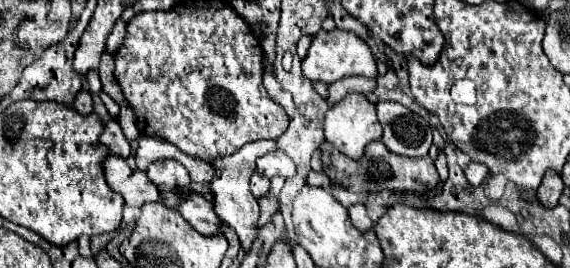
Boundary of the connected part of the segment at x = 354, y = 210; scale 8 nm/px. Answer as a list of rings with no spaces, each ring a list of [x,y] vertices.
[[[359,203],[359,205],[351,205],[351,209],[349,209],[349,217],[351,217],[353,227],[355,227],[357,231],[361,231],[361,233],[367,233],[367,231],[373,227],[373,221],[369,219],[367,209],[365,209],[363,203]]]

